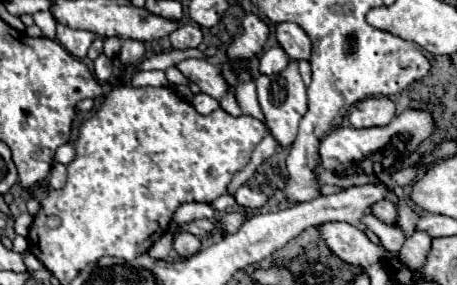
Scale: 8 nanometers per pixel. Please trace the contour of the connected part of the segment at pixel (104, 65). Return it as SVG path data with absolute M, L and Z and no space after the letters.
M99 55L95 61L95 77L101 83L109 83L109 79L111 79L111 61L105 55Z

